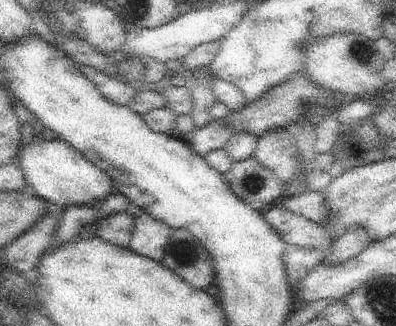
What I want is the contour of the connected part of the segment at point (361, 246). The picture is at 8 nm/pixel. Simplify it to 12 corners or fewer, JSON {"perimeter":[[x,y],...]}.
{"perimeter":[[359,224],[347,230],[325,255],[325,264],[343,264],[369,246]]}

